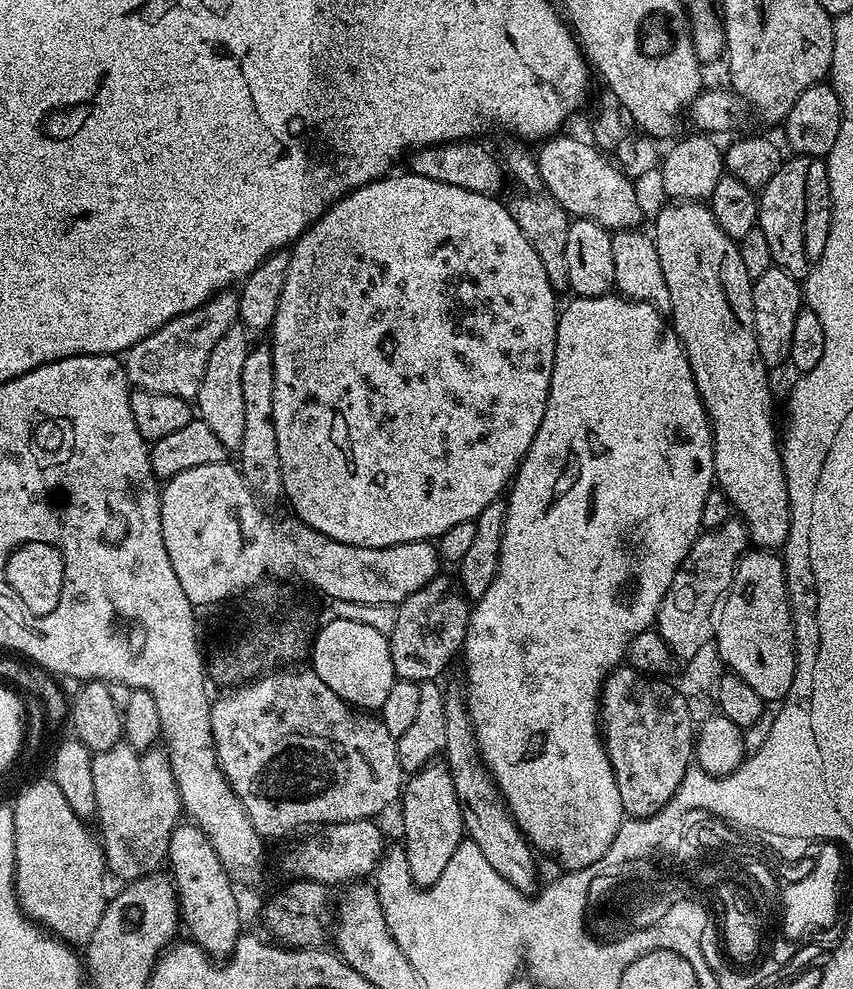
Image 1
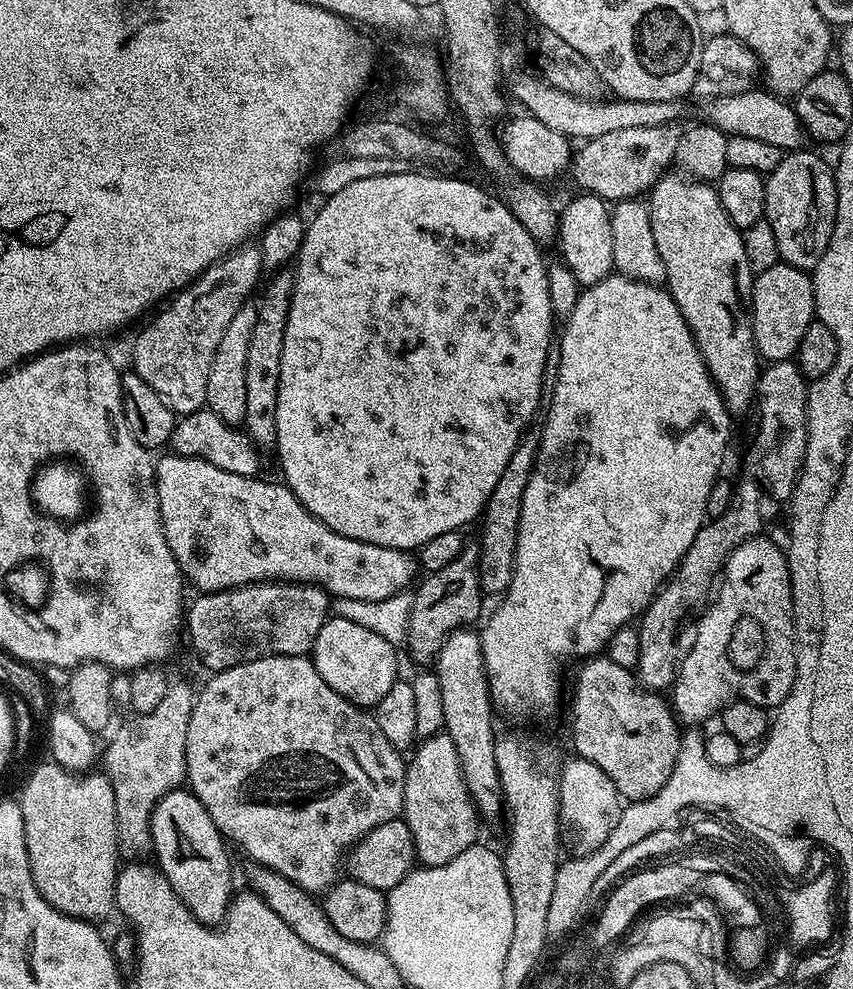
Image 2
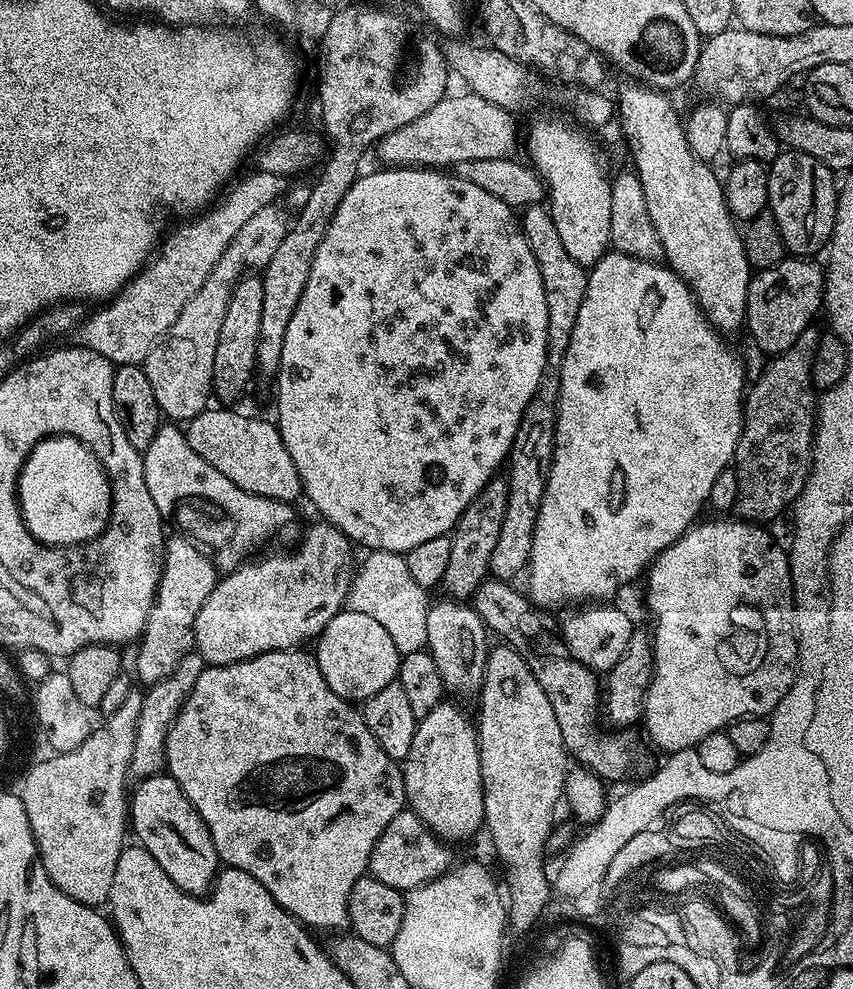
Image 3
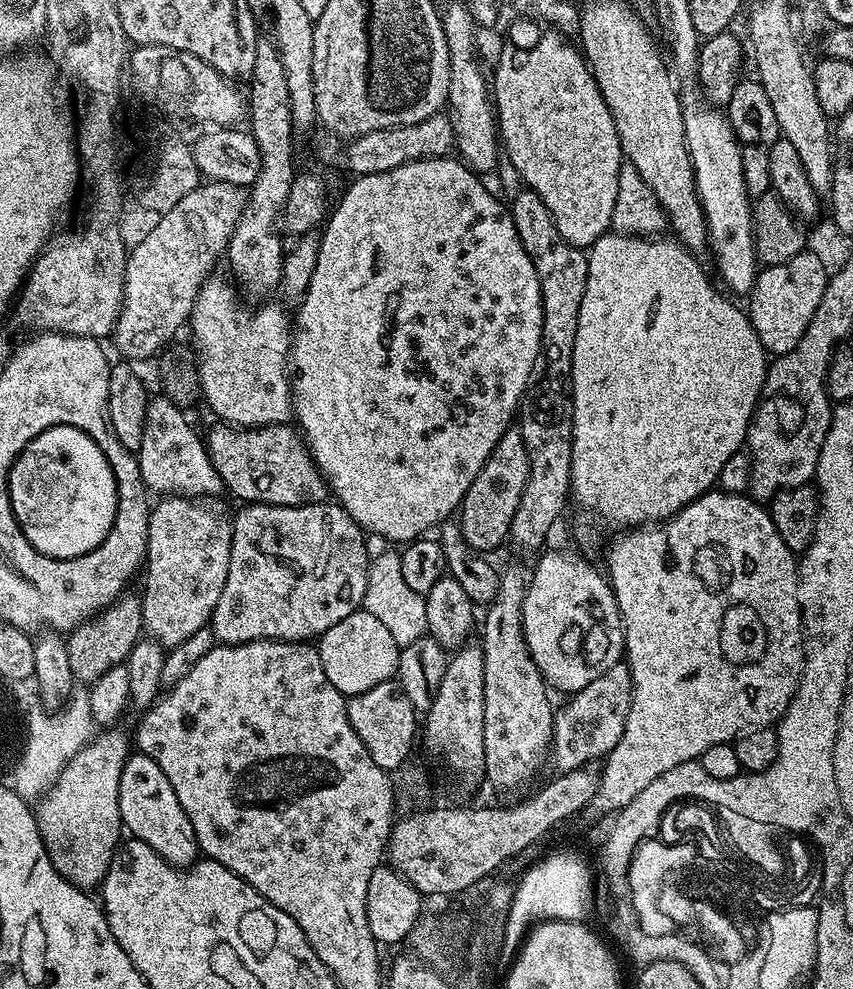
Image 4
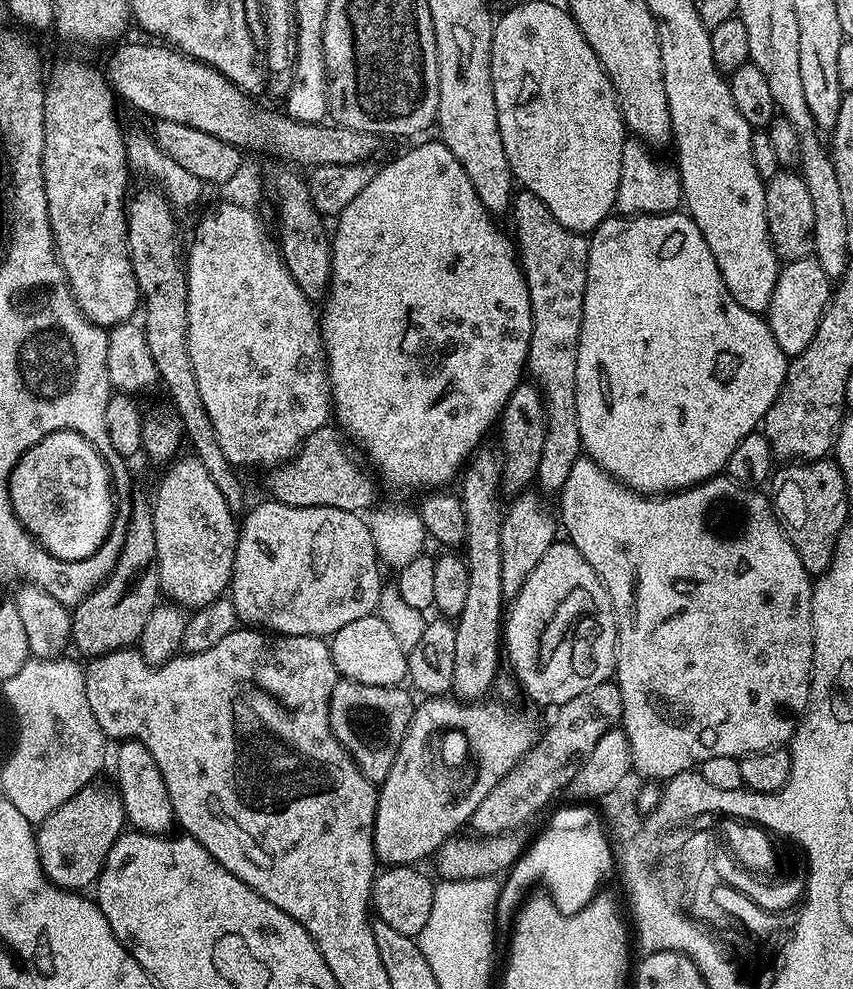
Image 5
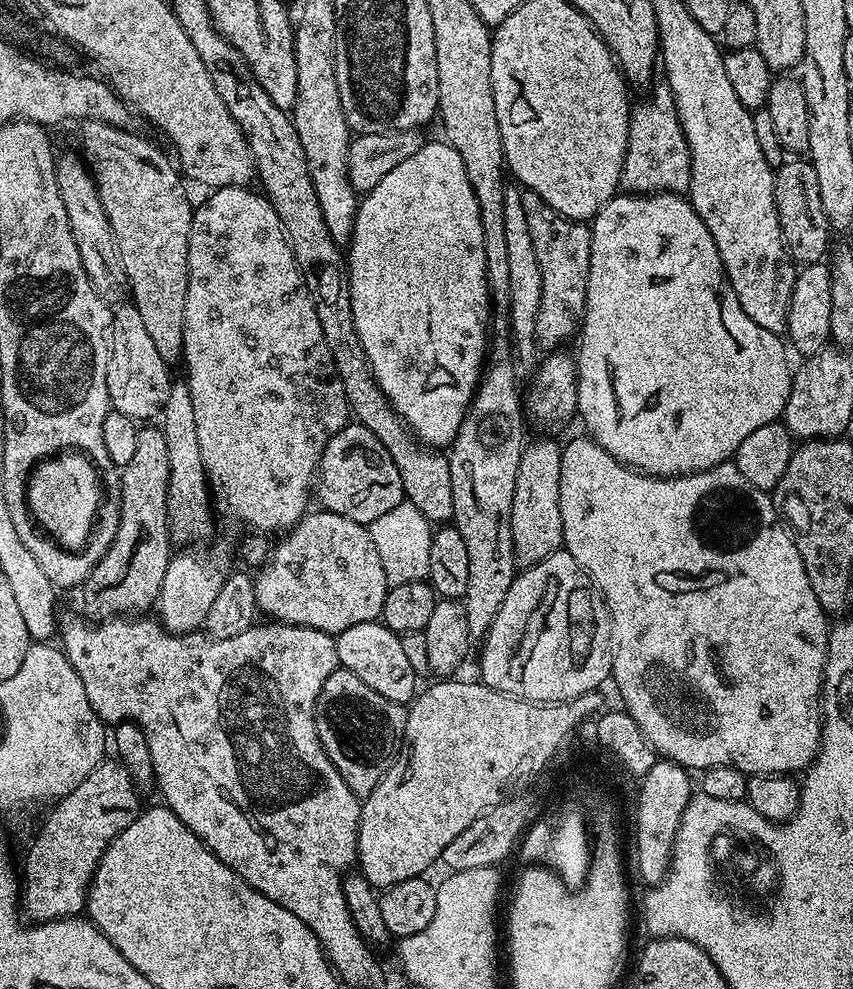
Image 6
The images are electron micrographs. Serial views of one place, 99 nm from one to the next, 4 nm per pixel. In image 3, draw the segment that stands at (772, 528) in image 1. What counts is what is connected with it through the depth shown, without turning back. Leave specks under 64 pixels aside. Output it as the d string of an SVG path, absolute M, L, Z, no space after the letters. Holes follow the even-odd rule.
M628 82L620 92L620 104L618 100L618 124L620 120L624 140L636 159L634 171L646 193L650 222L662 238L667 267L688 281L717 332L741 331L754 269L746 258L741 229L726 206L721 177L716 177L709 161L699 160L690 150L681 113L676 113L668 96L639 82Z

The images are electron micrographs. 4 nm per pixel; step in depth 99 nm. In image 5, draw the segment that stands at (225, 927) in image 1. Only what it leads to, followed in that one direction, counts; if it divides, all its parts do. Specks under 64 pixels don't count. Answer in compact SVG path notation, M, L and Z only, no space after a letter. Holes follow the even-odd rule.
M128 738L121 744L124 745L116 752L116 780L114 779L114 784L122 798L127 823L131 825L135 831L148 832L151 836L163 836L171 833L174 828L176 815L170 802L170 794L166 790L166 782L162 778L161 761L156 761L155 754L151 752L153 749L149 747L149 745L144 744L141 740Z

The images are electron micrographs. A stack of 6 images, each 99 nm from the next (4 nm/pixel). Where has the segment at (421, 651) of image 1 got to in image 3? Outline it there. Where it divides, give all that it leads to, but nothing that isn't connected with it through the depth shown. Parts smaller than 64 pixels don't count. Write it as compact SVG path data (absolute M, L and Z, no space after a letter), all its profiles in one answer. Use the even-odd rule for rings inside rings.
M493 478L479 494L462 510L462 518L458 518L456 527L450 535L450 563L446 566L446 574L442 574L439 587L444 588L443 595L461 602L467 601L476 593L479 586L488 575L490 554L494 554L494 545L498 542L498 530L502 530L502 518L506 514L508 501L508 482L504 478Z

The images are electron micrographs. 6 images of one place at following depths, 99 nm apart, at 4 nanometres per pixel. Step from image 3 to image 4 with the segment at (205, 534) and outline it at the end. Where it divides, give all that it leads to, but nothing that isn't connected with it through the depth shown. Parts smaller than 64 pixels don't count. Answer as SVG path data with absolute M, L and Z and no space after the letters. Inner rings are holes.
M163 394L153 395L146 406L146 430L142 430L142 446L138 453L140 469L144 485L148 487L149 493L165 496L194 496L197 498L220 498L225 495L226 489L218 470L208 457L205 441L188 425L184 417L185 409L175 404L169 396Z

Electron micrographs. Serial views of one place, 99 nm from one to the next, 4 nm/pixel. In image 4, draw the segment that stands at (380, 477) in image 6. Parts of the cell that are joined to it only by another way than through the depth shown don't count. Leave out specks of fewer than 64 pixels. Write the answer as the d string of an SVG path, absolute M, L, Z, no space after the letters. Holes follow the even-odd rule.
M227 422L213 423L213 428L206 432L208 457L218 470L225 489L233 492L238 499L248 504L277 504L278 506L298 506L299 504L322 504L329 499L330 489L324 476L318 470L310 454L304 437L295 427L288 424L265 424L255 428L241 428Z

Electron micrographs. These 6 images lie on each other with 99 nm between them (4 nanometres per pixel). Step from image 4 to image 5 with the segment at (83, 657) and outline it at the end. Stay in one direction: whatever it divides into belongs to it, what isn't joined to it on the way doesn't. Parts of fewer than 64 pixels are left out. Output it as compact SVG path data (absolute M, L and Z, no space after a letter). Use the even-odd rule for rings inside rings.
M133 495L132 513L128 519L126 542L122 542L122 554L118 562L110 570L110 574L100 585L85 598L82 603L71 609L72 642L71 647L77 648L84 658L101 656L118 648L131 648L137 643L146 626L146 618L155 610L161 599L160 575L158 574L158 546L154 546L154 518L149 497Z

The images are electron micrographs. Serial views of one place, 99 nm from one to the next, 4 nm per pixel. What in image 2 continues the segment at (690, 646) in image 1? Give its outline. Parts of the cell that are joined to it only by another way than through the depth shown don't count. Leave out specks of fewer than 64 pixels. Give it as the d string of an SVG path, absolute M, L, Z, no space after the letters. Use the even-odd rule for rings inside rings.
M795 359L773 360L761 371L754 401L756 433L744 456L745 474L761 489L744 480L735 481L726 514L702 525L680 565L639 617L640 653L634 672L640 684L649 691L660 694L671 689L682 659L680 636L676 631L708 607L714 585L732 551L765 531L764 492L772 500L791 501L796 479L804 465L808 441L808 385L809 381L804 379Z

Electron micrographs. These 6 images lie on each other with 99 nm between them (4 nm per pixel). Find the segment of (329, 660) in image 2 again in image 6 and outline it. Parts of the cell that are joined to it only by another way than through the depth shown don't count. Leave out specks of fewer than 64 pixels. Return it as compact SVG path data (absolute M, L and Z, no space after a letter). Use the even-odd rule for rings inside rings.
M371 620L350 626L350 630L336 636L336 649L340 667L350 670L350 674L358 674L358 678L362 678L370 690L378 690L378 694L382 694L382 698L390 698L390 702L411 705L418 692L418 674L410 666L410 658L406 658L403 639L384 623Z

